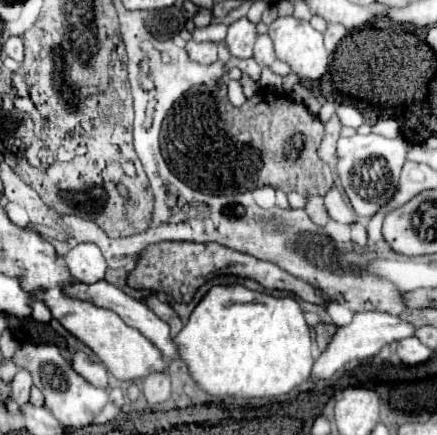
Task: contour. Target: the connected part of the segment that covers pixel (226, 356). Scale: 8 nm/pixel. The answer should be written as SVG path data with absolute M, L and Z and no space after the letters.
M239 283L215 285L193 309L189 321L175 337L179 345L179 355L187 363L197 385L209 395L241 395L241 397L277 397L293 387L305 383L311 375L313 355L309 325L305 323L303 309L297 299L273 297L267 293L251 291Z

